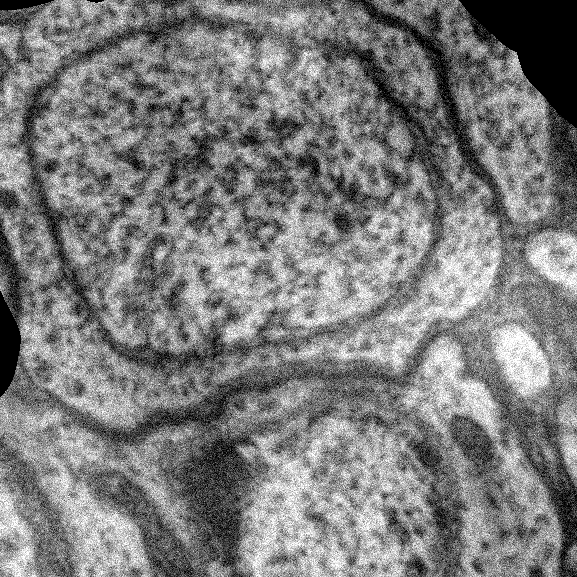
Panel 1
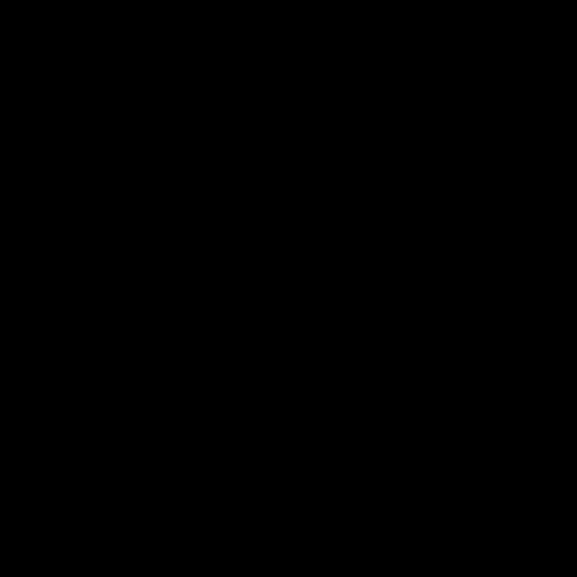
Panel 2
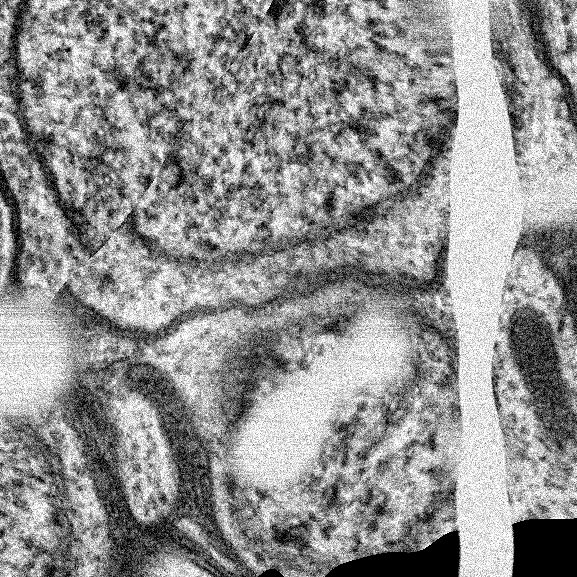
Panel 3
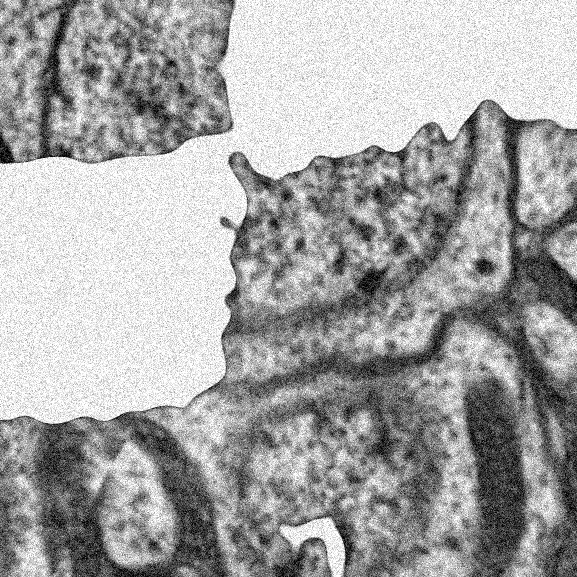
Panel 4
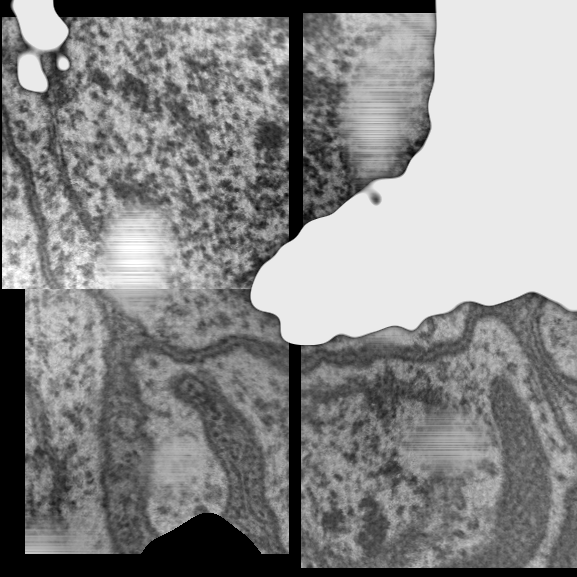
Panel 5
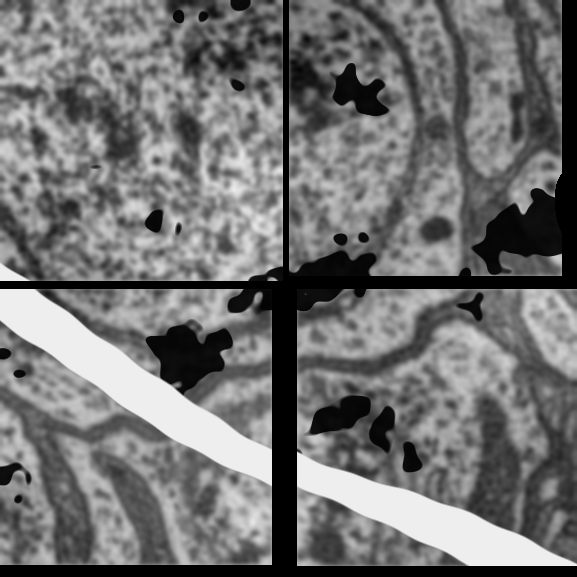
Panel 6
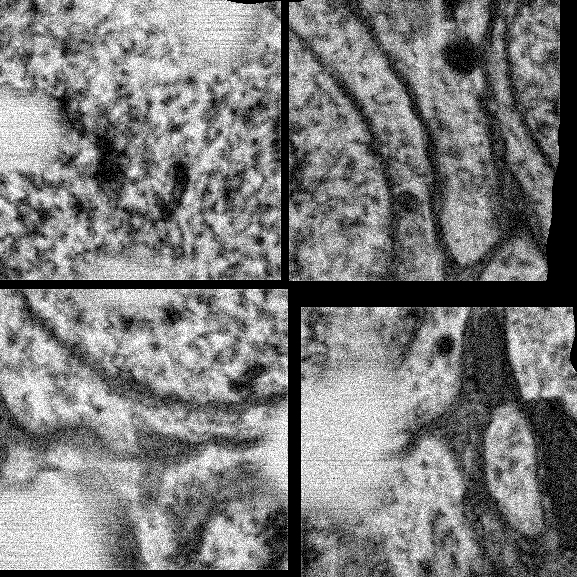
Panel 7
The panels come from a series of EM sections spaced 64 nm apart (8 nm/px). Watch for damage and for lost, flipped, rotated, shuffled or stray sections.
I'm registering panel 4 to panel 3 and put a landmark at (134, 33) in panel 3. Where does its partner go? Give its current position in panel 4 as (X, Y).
(150, 63)

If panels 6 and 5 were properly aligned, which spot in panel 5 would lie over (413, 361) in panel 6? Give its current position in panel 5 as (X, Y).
(460, 359)

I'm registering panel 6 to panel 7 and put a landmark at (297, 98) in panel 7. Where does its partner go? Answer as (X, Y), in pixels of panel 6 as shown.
(308, 29)

